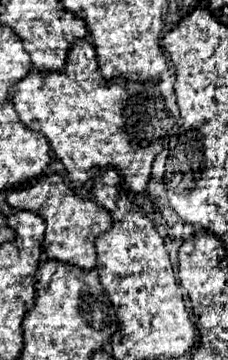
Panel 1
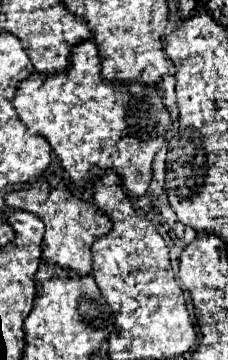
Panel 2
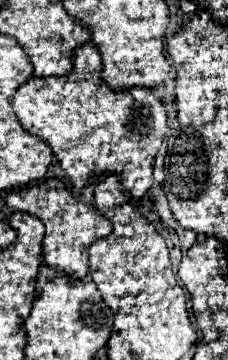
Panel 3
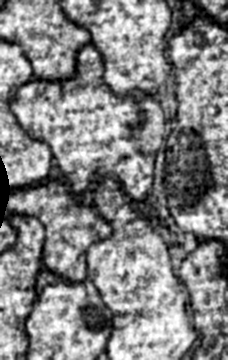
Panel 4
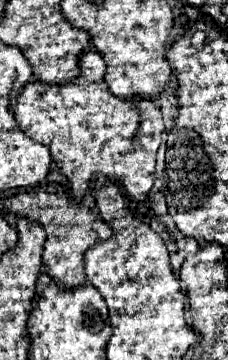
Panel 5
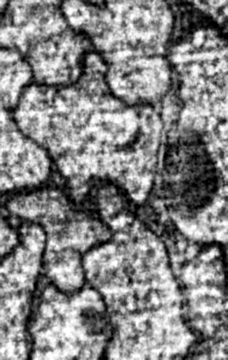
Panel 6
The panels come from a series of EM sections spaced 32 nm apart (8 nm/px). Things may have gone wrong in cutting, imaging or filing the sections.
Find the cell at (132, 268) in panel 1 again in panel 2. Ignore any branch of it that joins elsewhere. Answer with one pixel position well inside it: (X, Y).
(132, 266)

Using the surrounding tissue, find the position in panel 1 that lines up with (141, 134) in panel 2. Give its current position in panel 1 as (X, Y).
(141, 136)

